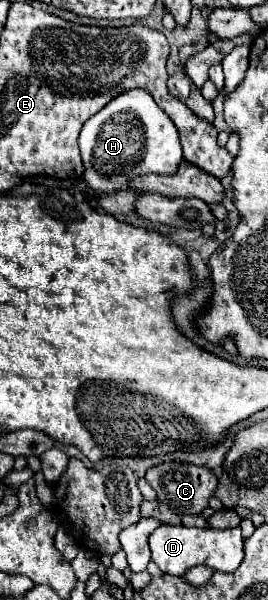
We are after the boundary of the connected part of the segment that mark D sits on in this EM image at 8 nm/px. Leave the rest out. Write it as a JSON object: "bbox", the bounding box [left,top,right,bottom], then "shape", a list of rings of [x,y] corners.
{"bbox":[148,524,242,576],"shape":[[[160,524],[148,538],[152,560],[164,574],[182,576],[188,568],[206,564],[212,566],[218,572],[234,572],[242,558],[242,534],[240,528],[226,528],[226,530],[214,530],[214,528],[186,528],[186,526],[172,526],[172,524]]]}

